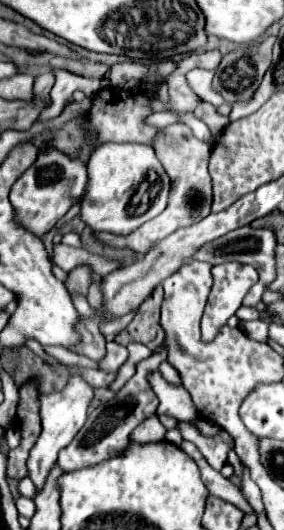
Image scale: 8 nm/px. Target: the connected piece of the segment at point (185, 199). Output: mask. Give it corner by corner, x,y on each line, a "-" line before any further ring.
174,124
174,134
172,134
172,128
162,128
154,136
152,148
154,148
158,160
162,162
162,166
166,168
166,172
172,180
166,210
162,214
158,214
156,218
148,220
146,224
142,224
132,236
112,236
106,232
96,232
96,236
102,238
104,242
108,242
112,246
126,246
138,254
148,252
148,248
152,248
158,240
170,236
178,228
192,226
192,224
200,222
202,218
206,218
212,212
210,210
210,206
212,206
212,180
210,180
210,174
206,168
210,152
212,152
210,144
194,138
194,134
190,132
188,126

